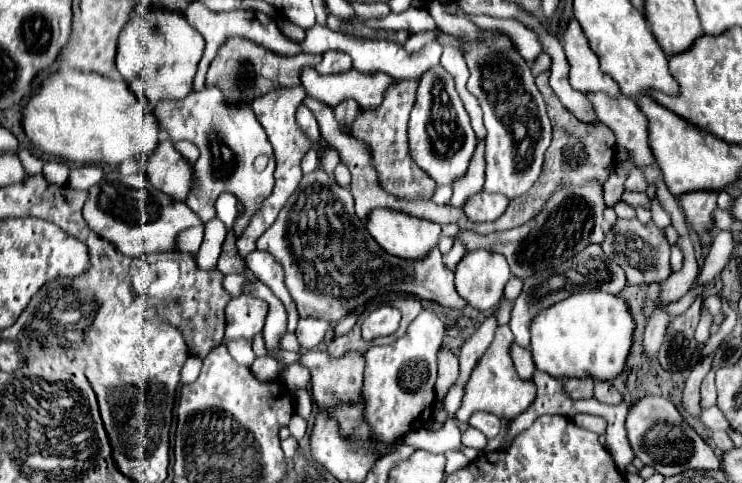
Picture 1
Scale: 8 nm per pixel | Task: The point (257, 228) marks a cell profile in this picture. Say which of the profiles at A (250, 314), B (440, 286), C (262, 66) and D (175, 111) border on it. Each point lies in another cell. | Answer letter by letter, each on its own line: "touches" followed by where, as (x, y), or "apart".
A: apart
B: touches (279, 211)
C: touches (273, 91)
D: touches (274, 170)

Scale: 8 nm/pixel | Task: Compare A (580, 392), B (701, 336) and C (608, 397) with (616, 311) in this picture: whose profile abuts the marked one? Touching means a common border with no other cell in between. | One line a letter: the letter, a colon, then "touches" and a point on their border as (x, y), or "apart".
A: touches (579, 376)
B: apart
C: touches (603, 380)

